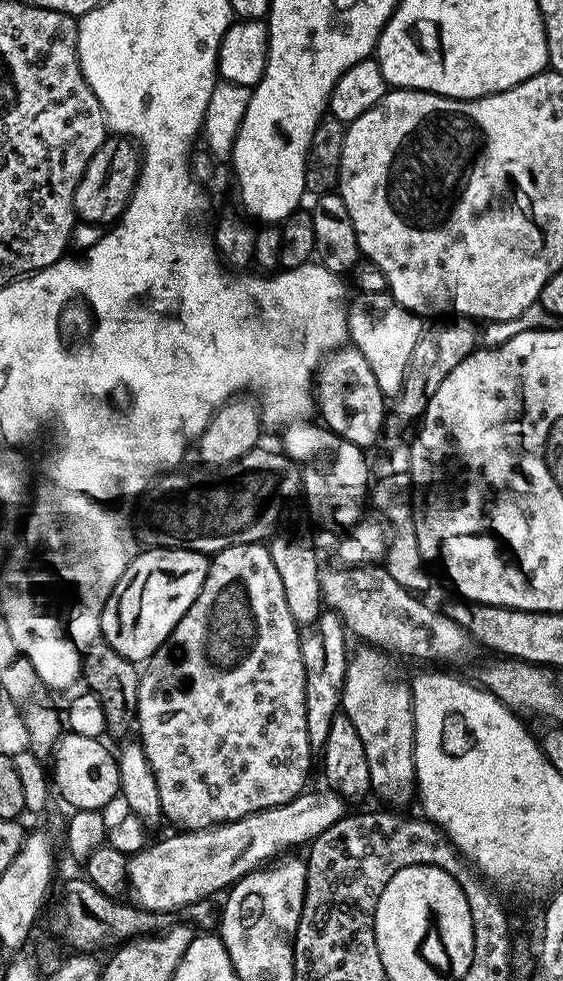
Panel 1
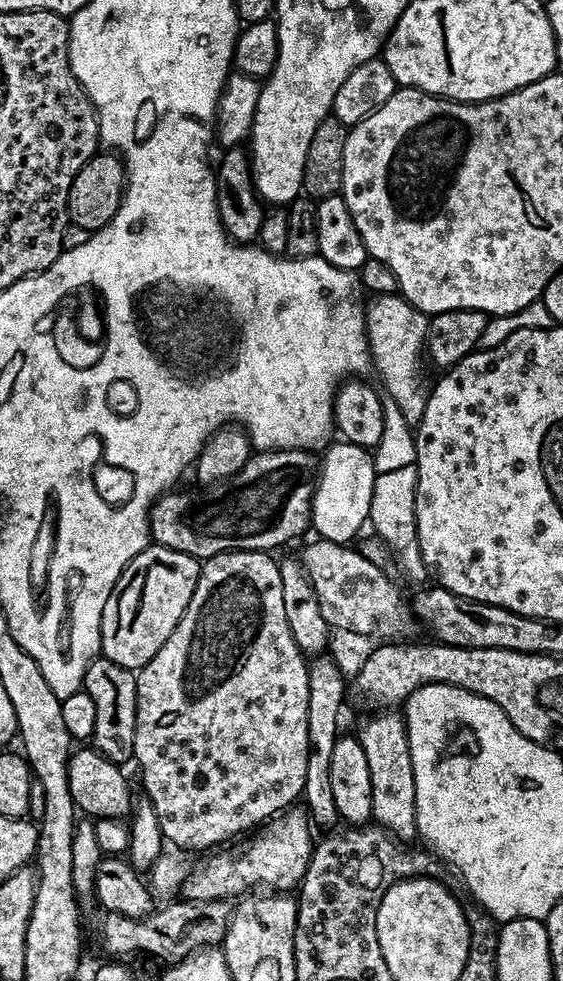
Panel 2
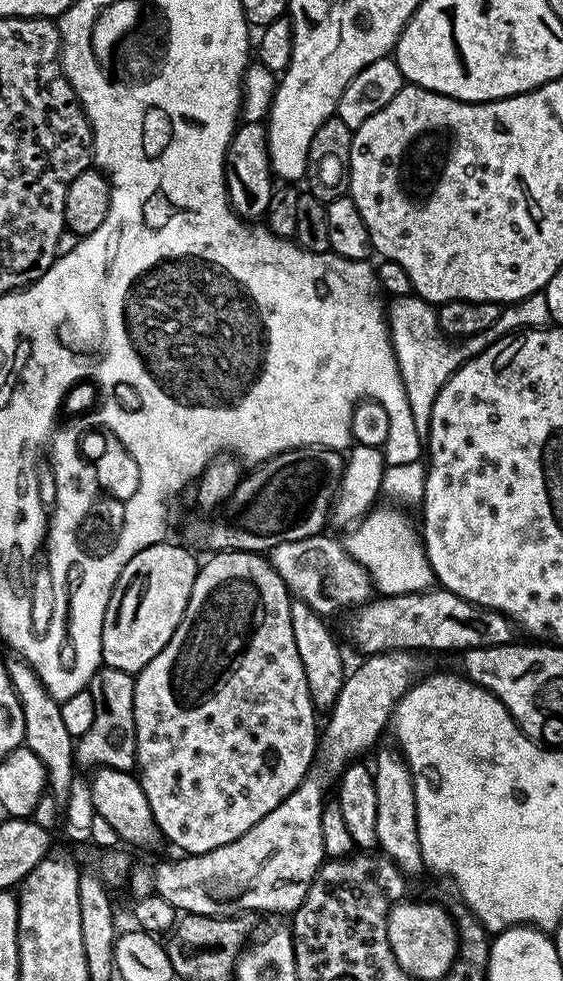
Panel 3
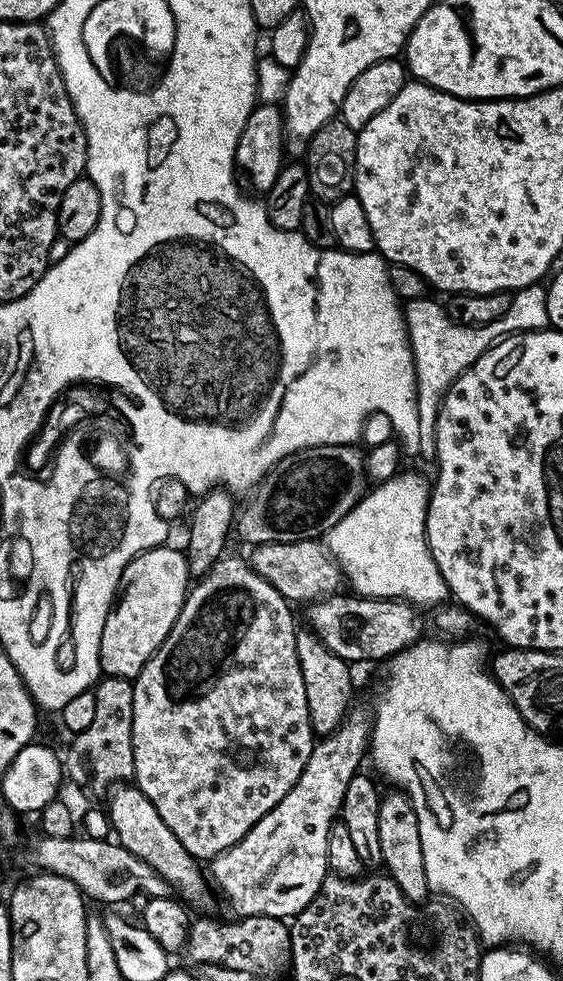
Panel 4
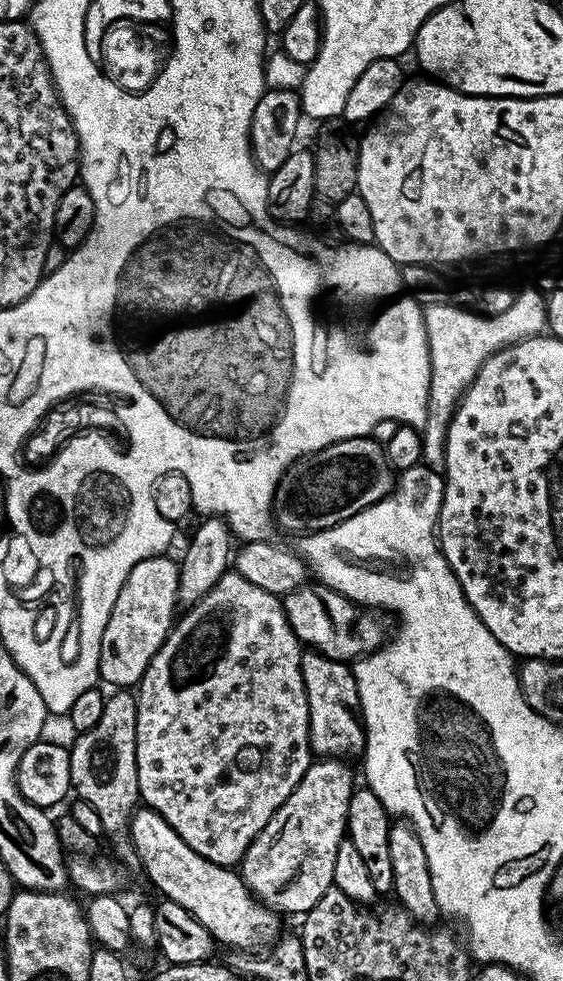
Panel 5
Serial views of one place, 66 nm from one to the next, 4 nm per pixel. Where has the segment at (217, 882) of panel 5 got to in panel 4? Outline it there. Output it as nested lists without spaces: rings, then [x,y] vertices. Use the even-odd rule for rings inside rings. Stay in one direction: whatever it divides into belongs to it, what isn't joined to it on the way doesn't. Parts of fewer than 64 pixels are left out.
[[[135,786],[113,787],[111,796],[112,801],[106,804],[106,811],[111,831],[118,843],[126,850],[130,850],[134,858],[142,858],[146,866],[154,869],[181,901],[189,905],[206,903],[210,884],[206,879],[205,869],[203,872],[200,869],[203,867],[196,857],[188,853],[186,846],[182,846],[178,838],[174,838],[174,830],[170,830],[170,826],[162,822],[158,810],[154,810],[154,802],[150,802],[150,798],[146,798],[146,794],[142,794],[142,790]]]

